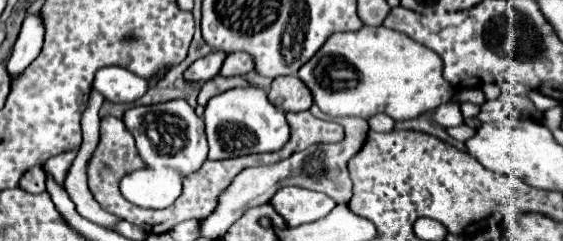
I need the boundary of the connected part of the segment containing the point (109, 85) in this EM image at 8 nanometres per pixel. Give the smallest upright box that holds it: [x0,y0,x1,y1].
[93,67,149,103]

